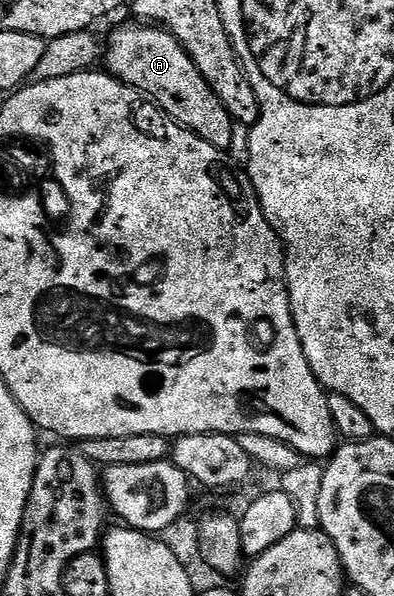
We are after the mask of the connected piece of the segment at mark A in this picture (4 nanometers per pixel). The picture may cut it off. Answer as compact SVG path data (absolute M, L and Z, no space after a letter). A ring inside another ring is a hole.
M131 21L128 27L119 27L105 43L106 70L121 83L147 95L159 103L161 110L179 126L209 141L217 150L226 152L237 130L230 113L221 105L213 89L201 77L195 62L186 49L172 37L171 32L159 25L140 25Z

